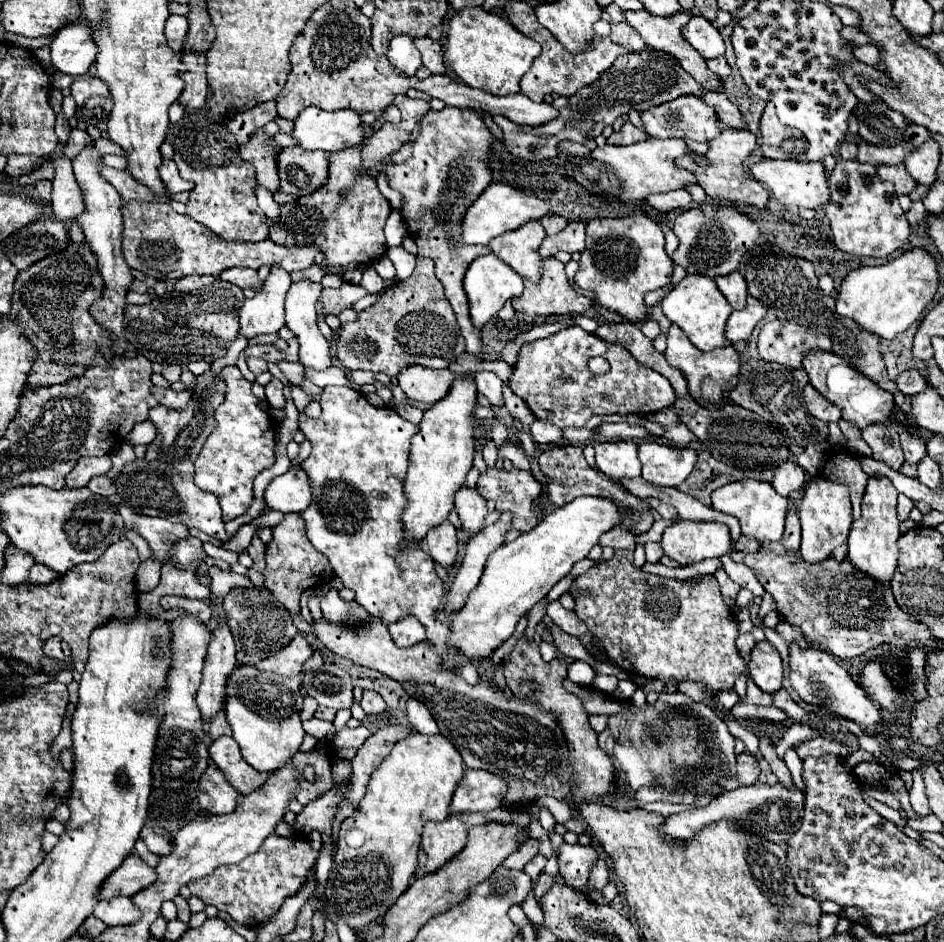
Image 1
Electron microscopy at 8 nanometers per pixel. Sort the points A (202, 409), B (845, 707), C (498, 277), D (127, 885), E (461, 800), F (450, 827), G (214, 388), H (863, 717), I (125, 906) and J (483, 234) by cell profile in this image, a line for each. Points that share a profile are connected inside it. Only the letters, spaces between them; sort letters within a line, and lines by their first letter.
A G
B H
C
D
E
F
I
J

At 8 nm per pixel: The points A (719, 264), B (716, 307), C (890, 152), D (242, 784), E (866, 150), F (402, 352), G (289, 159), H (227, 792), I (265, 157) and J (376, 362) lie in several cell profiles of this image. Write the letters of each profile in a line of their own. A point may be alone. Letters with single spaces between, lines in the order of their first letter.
A
B
C E
D
F J
G
H
I

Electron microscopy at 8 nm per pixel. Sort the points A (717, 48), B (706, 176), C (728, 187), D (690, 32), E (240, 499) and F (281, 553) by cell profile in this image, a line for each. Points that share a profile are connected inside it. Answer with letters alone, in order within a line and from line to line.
A D
B C
E
F

